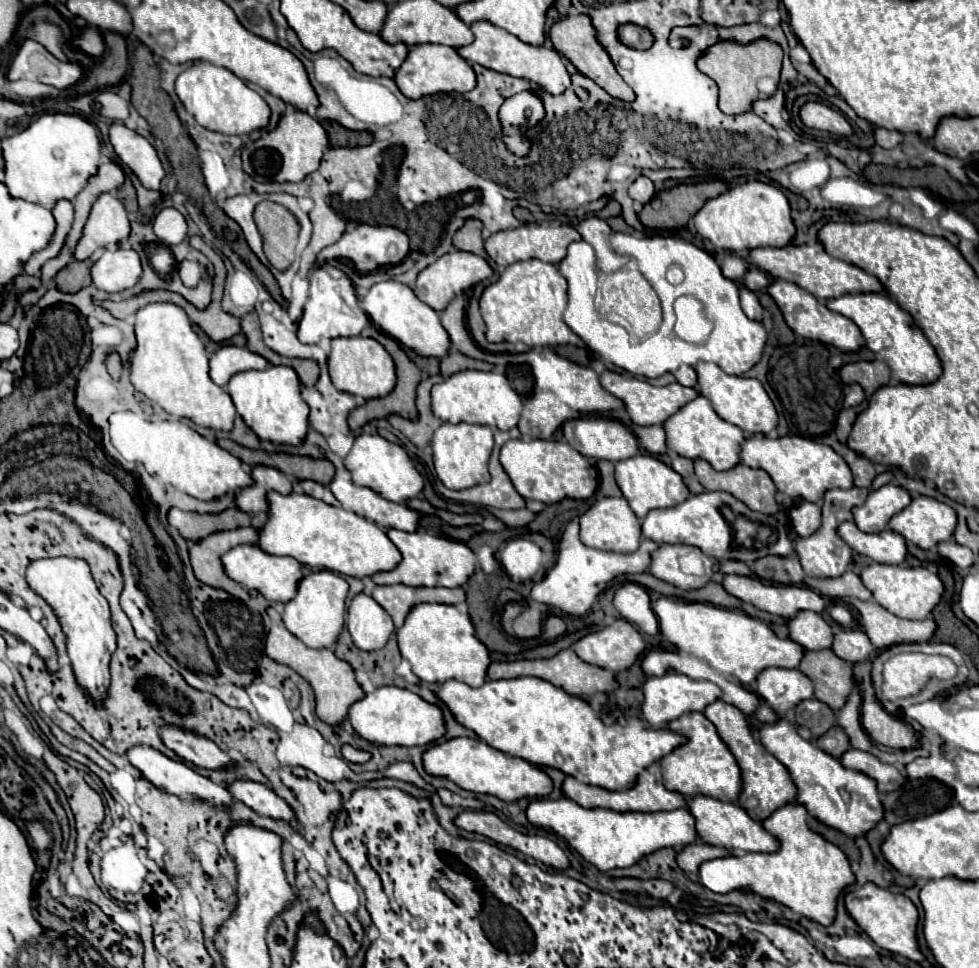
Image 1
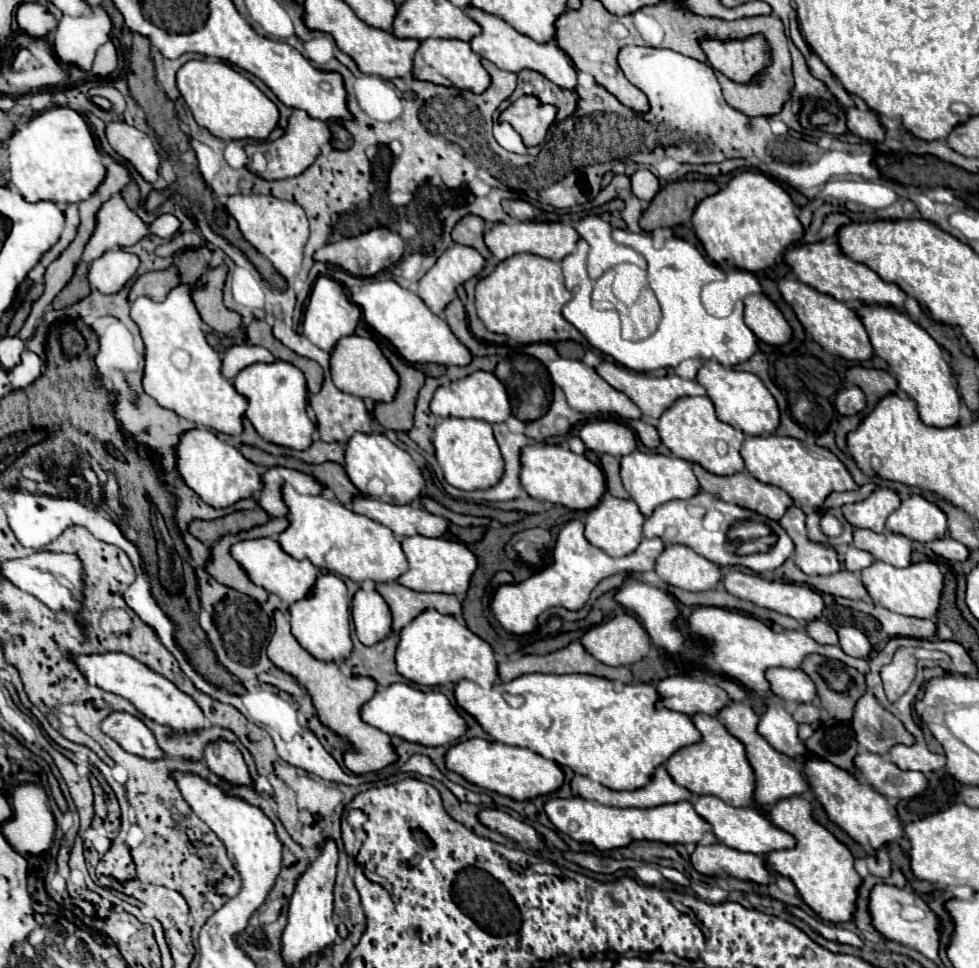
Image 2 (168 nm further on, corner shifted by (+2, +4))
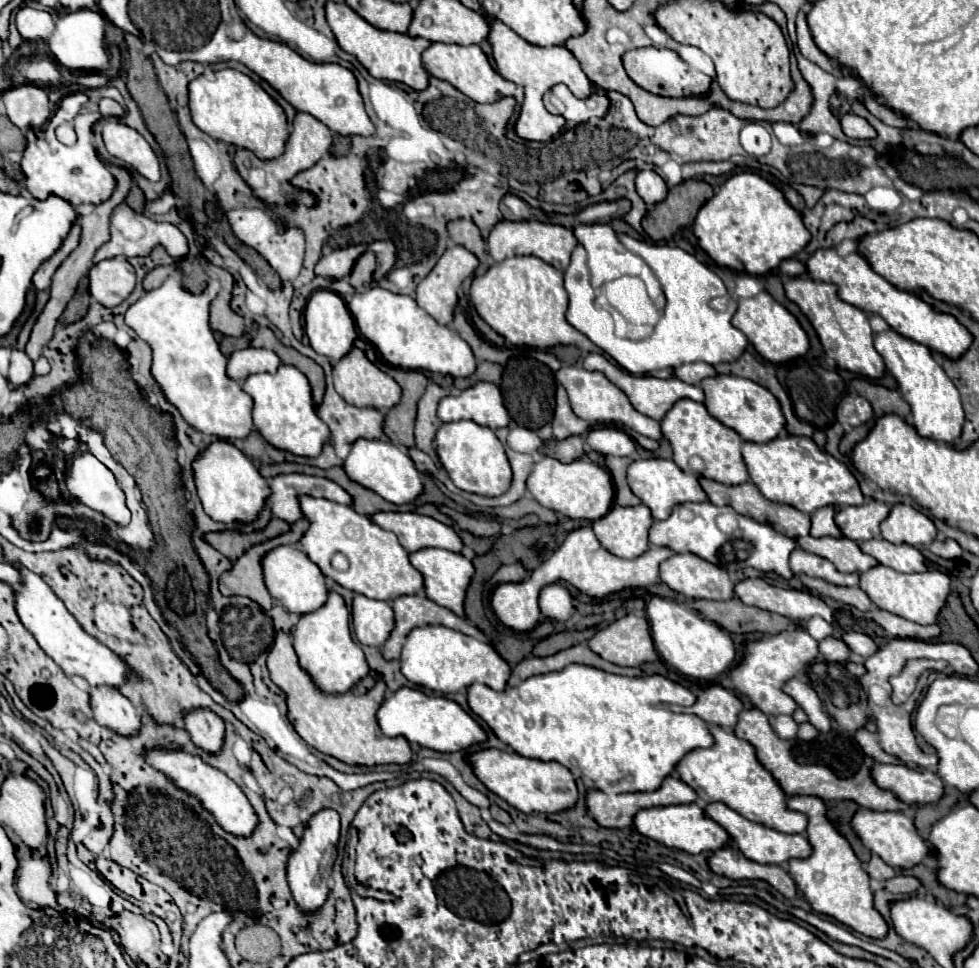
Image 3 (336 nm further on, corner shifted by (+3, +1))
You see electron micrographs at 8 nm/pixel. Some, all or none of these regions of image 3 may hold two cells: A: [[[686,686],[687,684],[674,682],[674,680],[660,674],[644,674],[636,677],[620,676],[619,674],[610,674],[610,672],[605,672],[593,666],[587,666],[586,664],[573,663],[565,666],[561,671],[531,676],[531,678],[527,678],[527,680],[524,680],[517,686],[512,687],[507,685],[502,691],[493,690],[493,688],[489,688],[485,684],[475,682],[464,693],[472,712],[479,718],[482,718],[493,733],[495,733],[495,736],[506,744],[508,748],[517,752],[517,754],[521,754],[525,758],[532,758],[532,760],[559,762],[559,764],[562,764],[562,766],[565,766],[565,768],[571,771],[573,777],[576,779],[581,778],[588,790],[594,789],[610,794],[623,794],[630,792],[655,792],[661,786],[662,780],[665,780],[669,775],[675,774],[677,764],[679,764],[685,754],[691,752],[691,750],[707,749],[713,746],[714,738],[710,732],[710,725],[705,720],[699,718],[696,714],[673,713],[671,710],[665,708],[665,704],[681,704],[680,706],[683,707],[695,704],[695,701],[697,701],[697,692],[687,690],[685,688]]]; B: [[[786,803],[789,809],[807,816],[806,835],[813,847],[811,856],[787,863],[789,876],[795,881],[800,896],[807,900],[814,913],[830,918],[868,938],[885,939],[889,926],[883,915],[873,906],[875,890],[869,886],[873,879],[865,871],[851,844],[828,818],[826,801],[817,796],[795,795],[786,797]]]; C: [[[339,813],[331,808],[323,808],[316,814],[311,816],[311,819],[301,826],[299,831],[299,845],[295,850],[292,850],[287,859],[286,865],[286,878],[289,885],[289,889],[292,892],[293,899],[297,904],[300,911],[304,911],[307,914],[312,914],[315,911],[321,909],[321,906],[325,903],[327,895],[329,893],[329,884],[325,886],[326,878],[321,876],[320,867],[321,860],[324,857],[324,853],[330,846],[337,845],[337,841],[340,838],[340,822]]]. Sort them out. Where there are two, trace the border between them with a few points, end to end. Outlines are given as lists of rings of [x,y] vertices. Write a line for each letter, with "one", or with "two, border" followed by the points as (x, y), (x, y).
A: one
B: one
C: one

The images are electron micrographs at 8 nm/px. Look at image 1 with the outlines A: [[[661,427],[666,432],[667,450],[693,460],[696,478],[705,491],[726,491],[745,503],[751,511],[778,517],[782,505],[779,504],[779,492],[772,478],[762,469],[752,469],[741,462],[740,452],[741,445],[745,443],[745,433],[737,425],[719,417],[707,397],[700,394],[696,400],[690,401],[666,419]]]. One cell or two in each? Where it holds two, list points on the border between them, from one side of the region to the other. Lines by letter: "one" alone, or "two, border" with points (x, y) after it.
A: two, border (693, 460), (703, 458), (715, 470), (727, 470), (741, 462)

